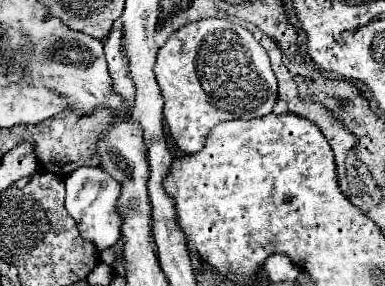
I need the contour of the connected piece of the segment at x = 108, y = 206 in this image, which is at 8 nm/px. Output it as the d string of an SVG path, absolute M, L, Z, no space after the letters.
M82 166L66 178L66 210L76 220L80 236L94 244L98 252L110 248L120 240L120 214L116 210L116 200L120 196L120 184L108 176L102 168Z

